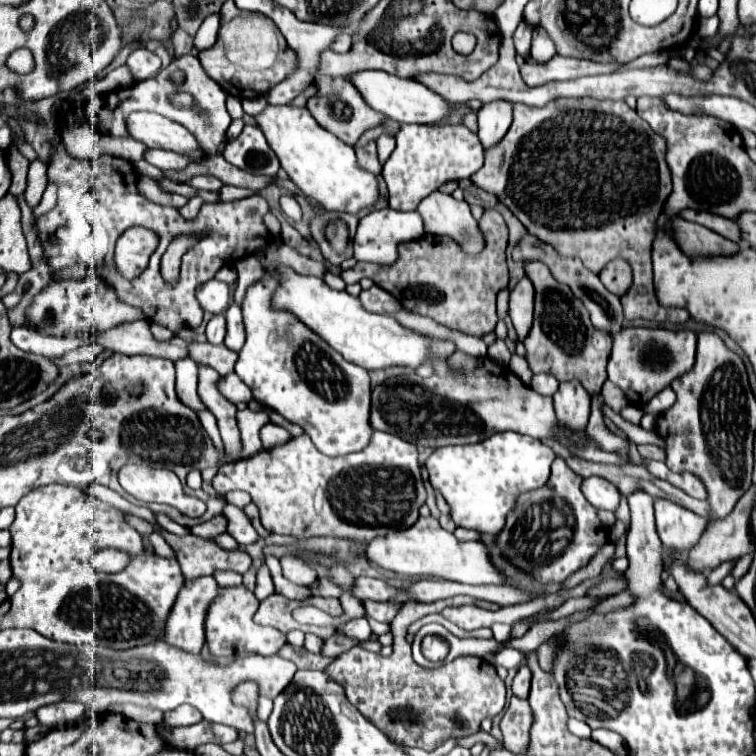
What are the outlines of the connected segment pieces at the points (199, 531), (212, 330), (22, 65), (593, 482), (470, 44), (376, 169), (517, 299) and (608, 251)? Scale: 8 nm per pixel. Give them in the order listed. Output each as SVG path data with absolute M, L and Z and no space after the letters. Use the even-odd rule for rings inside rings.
M220 514L220 516L216 516L214 520L206 520L204 524L194 526L194 528L192 528L192 534L196 534L196 536L204 536L204 538L212 538L212 536L216 536L216 534L224 532L226 524L228 524L226 516L224 516L224 514Z
M218 314L218 316L214 316L208 322L206 336L208 336L208 342L210 344L222 344L224 342L224 336L226 336L226 320L224 320L224 314Z
M14 50L10 56L8 56L8 68L16 70L16 72L32 72L32 54L30 50Z
M590 476L584 478L582 482L582 492L588 498L588 502L600 510L610 510L616 512L620 504L620 492L612 482L606 482L600 476Z
M461 32L452 38L452 46L460 54L470 54L476 45L476 38L473 35Z
M370 142L366 148L356 148L356 156L358 156L358 166L362 166L364 170L370 170L372 174L380 174L382 166L378 162L374 142Z
M522 278L510 292L510 318L514 322L520 340L524 340L526 334L530 332L532 314L534 314L534 286L530 278Z
M558 98L554 102L548 102L542 108L536 106L527 106L526 104L516 103L513 106L513 121L508 130L508 134L502 138L502 142L498 142L498 146L494 146L494 150L486 150L484 152L484 166L470 178L476 186L480 186L486 192L492 192L498 196L498 200L502 204L506 204L510 208L510 212L526 226L526 230L534 236L538 236L540 240L552 244L562 256L576 256L582 260L582 264L598 274L610 260L614 258L624 258L630 266L632 266L632 276L634 282L630 286L630 290L622 296L622 306L624 306L624 318L626 320L652 320L652 322L672 322L672 324L684 324L688 320L688 312L686 310L666 310L660 308L654 296L654 288L652 288L652 260L650 260L650 250L652 250L652 240L656 234L656 216L660 214L660 206L656 204L656 180L670 180L670 170L668 164L664 160L666 156L666 140L658 134L652 132L652 128L648 126L648 122L644 122L636 110L632 110L624 100L594 100L594 98ZM558 226L588 226L588 228L580 228L580 230L568 230L568 228L558 228Z

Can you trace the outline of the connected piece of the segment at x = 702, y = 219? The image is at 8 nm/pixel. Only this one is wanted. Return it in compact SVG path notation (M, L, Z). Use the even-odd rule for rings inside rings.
M682 210L680 212L682 218L690 220L690 222L696 222L696 224L702 224L714 232L718 232L720 236L724 238L730 238L734 242L740 244L740 230L738 230L738 224L730 218L722 218L718 214L710 214L710 212L700 212L700 210Z

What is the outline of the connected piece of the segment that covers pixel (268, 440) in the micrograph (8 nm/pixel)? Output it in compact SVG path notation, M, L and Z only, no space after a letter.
M266 424L262 430L260 430L260 440L262 440L262 446L268 450L272 446L278 446L278 444L284 444L290 440L290 434L282 428L282 426L276 426L276 424Z

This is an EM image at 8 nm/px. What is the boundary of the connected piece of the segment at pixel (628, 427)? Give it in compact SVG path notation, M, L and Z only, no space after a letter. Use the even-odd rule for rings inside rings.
M608 404L602 406L602 412L604 412L604 416L610 418L620 430L624 430L626 436L628 436L634 444L658 444L658 446L662 446L662 448L666 446L664 440L662 440L656 432L646 432L642 426L636 426L636 424L624 420L624 418L622 418L618 412L614 412Z

